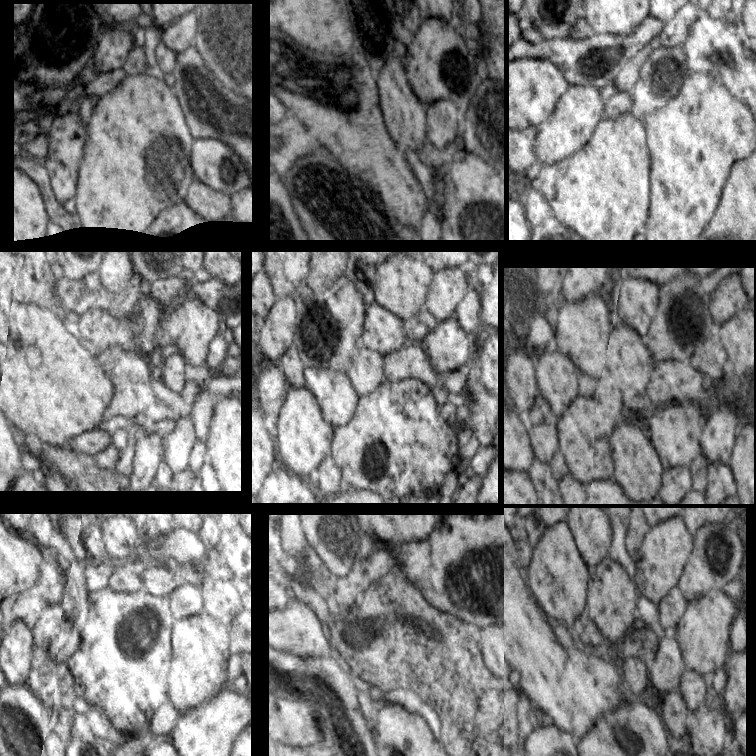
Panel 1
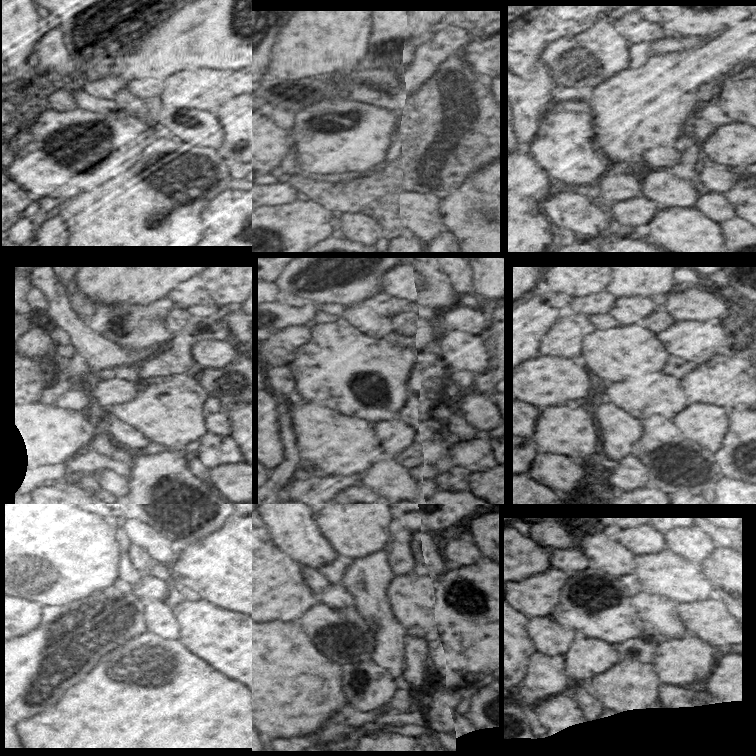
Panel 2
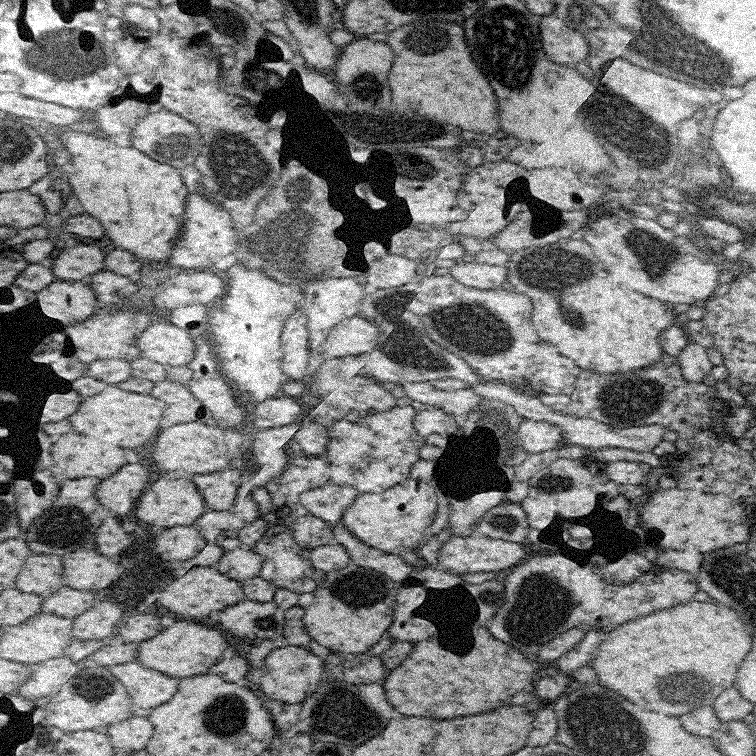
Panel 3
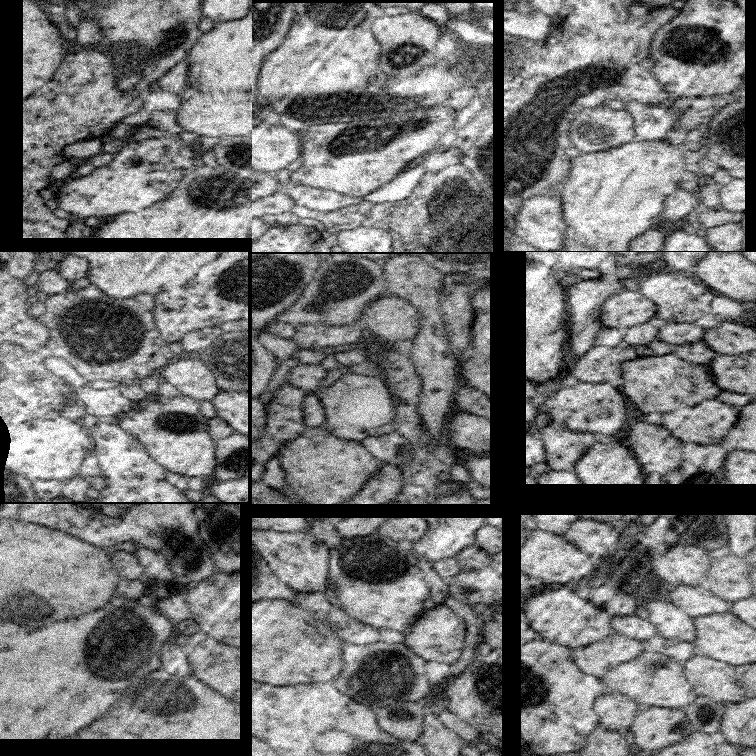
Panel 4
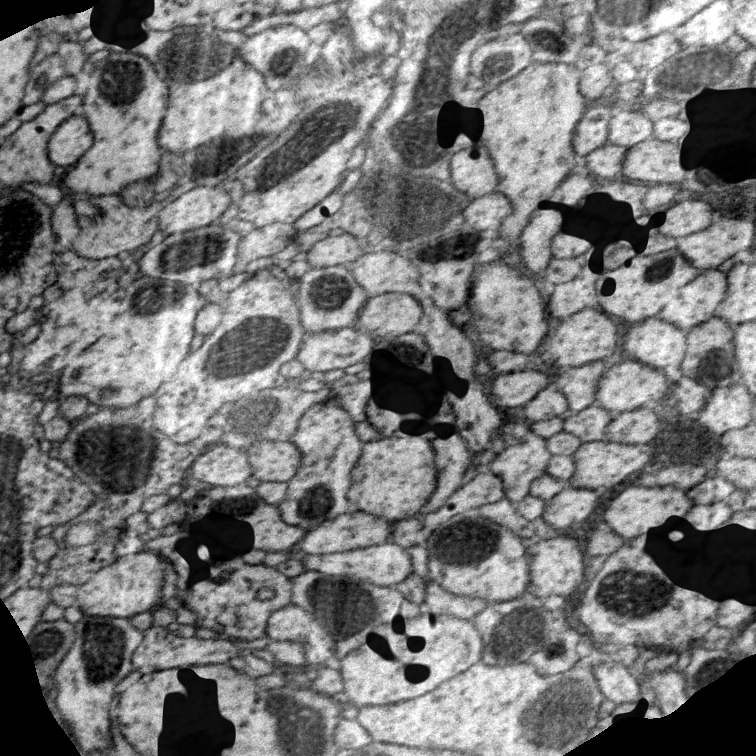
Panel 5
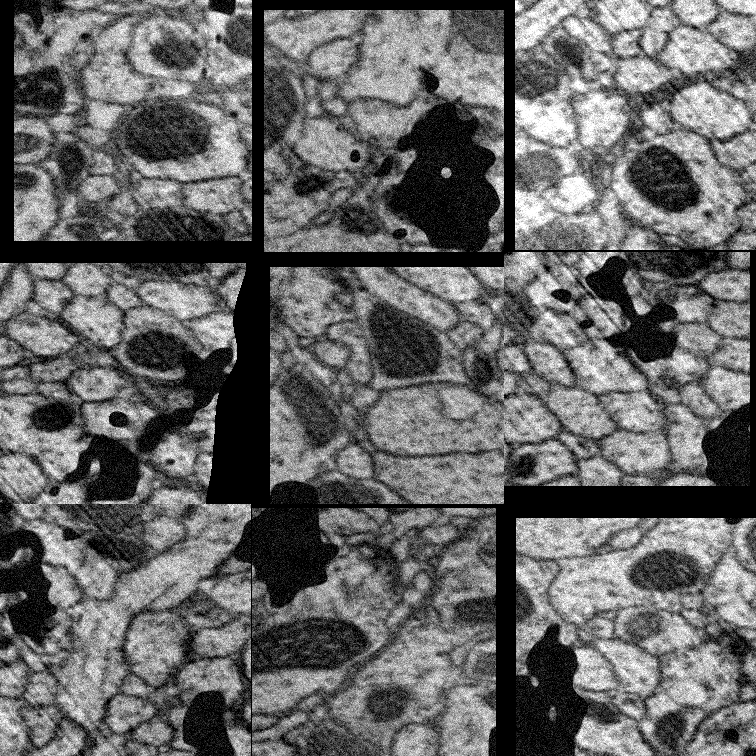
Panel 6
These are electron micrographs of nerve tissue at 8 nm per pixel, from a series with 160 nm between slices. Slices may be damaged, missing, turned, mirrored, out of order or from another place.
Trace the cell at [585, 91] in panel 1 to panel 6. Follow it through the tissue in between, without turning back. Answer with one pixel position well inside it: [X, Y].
[380, 279]

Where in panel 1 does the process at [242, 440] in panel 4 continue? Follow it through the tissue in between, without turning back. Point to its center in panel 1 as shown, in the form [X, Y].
[217, 259]

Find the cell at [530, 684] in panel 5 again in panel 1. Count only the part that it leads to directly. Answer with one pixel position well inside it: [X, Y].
[692, 140]

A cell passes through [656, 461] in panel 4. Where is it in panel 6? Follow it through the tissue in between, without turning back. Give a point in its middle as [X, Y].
[17, 477]

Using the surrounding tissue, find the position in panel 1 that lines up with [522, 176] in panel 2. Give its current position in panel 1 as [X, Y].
[455, 555]

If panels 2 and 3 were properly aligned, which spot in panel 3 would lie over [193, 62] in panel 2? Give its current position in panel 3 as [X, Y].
[557, 164]

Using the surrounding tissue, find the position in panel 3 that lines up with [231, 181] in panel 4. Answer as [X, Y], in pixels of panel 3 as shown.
[537, 251]

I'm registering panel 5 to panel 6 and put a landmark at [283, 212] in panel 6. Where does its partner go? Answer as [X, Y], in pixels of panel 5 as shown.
[87, 311]

